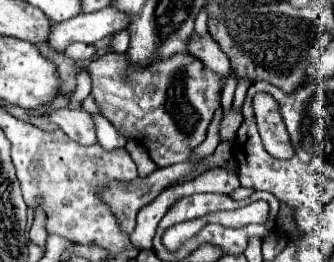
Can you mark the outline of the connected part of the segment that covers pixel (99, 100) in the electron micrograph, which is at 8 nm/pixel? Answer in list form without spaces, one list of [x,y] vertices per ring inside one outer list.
[[[107,53],[95,57],[85,71],[91,77],[91,97],[99,105],[101,115],[127,141],[141,143],[157,167],[187,161],[193,149],[205,141],[213,111],[219,107],[221,81],[199,59],[191,55],[171,57],[147,69],[131,71],[127,81],[123,79],[129,71],[125,55]]]

